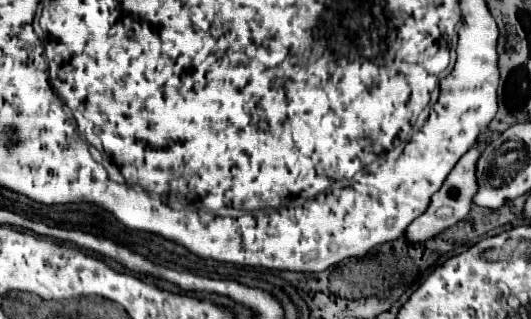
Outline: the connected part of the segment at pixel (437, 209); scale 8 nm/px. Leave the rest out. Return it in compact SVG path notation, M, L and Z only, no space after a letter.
M473 146L457 162L457 166L453 168L453 172L443 182L443 186L437 190L437 194L433 194L429 208L417 220L413 220L411 226L407 228L407 240L409 242L425 242L425 240L433 238L435 234L439 234L439 232L451 228L453 224L461 222L469 214L469 210L473 206L473 194L477 192L477 184L475 184L475 176L473 176L473 166L475 166L477 158L479 158L479 152L477 152L477 146Z

